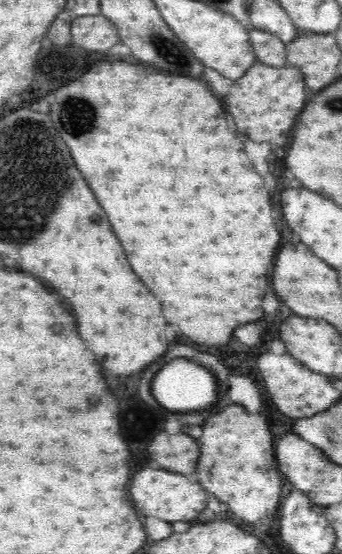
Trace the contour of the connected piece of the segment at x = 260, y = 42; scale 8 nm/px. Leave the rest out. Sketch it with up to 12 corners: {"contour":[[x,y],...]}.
{"contour":[[252,28],[249,38],[258,61],[288,65],[285,43]]}

